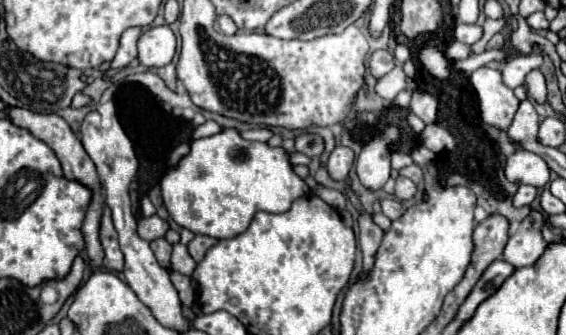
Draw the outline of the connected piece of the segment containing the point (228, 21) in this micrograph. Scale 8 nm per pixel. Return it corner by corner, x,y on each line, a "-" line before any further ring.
220,16
216,20
216,30
220,34
226,34
226,36
232,36
232,34
238,32
238,28
236,28
236,24
234,24
234,20
230,16

